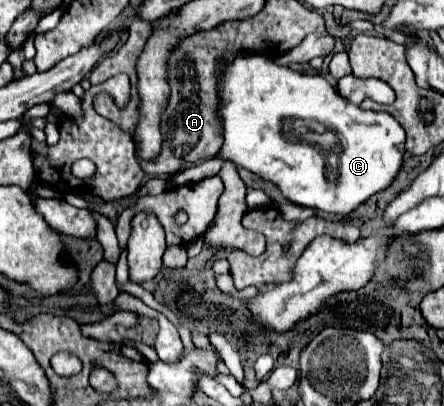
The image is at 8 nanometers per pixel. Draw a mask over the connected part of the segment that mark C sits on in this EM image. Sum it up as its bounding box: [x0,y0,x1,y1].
[170,52,406,214]

